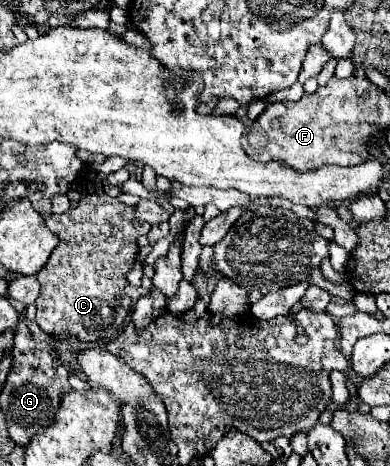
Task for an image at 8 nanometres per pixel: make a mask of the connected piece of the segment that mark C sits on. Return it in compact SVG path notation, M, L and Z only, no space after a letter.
M94 193L84 195L82 201L68 213L50 215L46 219L46 225L54 235L58 235L60 243L52 251L46 267L36 273L40 281L40 297L36 299L36 323L42 327L42 331L50 335L70 335L86 343L108 343L122 333L122 327L126 327L126 317L132 307L132 301L124 291L124 287L128 285L126 275L136 263L136 239L142 231L150 229L150 223L136 221L134 207L122 205L116 197L110 197L106 193Z

